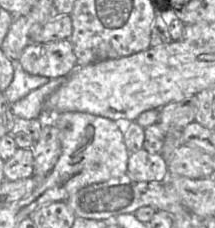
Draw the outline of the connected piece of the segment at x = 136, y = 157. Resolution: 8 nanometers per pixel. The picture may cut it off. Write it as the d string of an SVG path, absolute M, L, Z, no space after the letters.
M142 148L129 154L127 174L135 181L164 182L169 171L160 153L151 154Z

